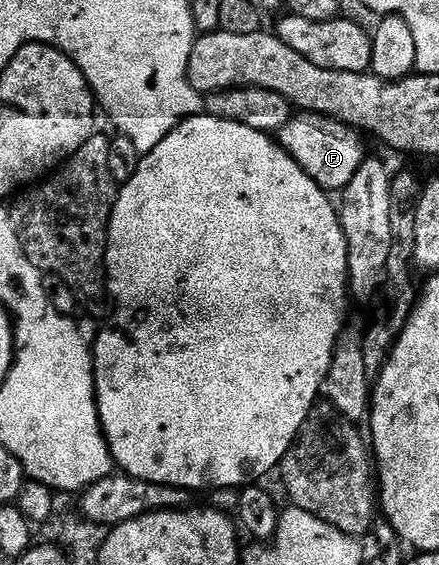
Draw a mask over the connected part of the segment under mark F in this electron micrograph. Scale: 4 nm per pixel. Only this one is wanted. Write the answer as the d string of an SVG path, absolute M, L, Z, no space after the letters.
M310 113L292 114L291 120L277 132L279 146L297 161L297 165L301 165L301 169L305 169L322 191L328 193L342 192L363 164L363 139L360 132L341 121Z

